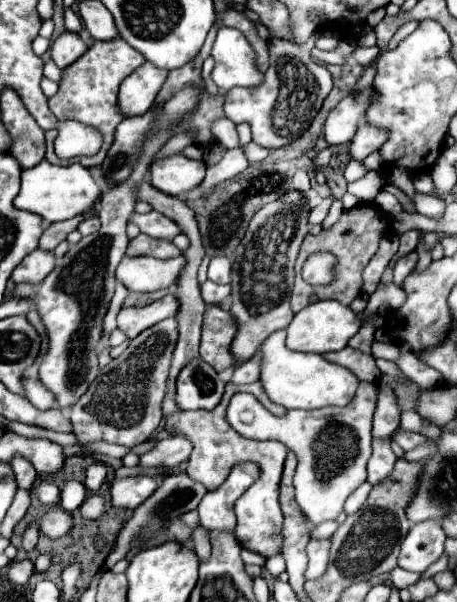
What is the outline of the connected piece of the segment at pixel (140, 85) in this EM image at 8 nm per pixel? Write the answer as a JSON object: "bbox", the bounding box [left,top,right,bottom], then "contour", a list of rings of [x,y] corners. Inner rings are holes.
{"bbox":[117,62,167,118],"contour":[[[147,62],[139,66],[131,76],[127,76],[121,82],[117,98],[117,110],[123,114],[123,118],[143,116],[153,106],[155,96],[161,90],[165,78],[167,72]]]}

